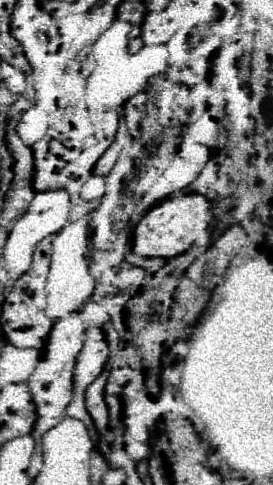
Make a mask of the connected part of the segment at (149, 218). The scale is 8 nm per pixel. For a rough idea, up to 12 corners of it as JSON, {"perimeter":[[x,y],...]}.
{"perimeter":[[209,197],[157,203],[135,227],[143,257],[185,253],[207,239]]}

